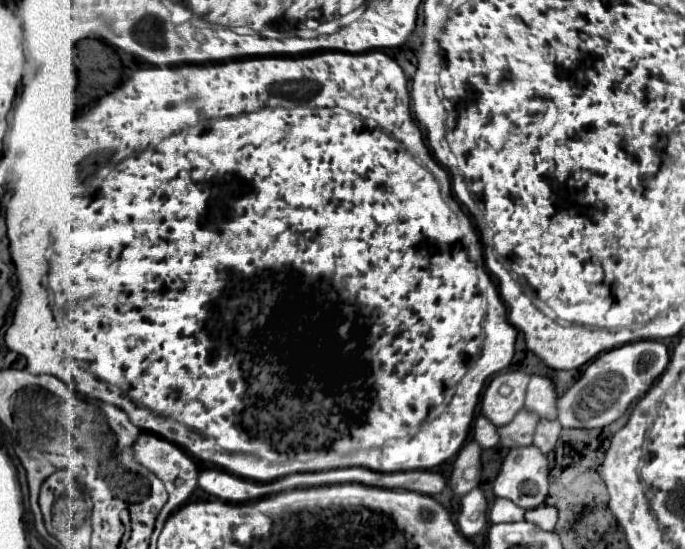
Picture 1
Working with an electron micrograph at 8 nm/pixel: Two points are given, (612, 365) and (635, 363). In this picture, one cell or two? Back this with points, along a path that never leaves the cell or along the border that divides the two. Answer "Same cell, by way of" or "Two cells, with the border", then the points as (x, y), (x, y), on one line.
Same cell, by way of (624, 365)

